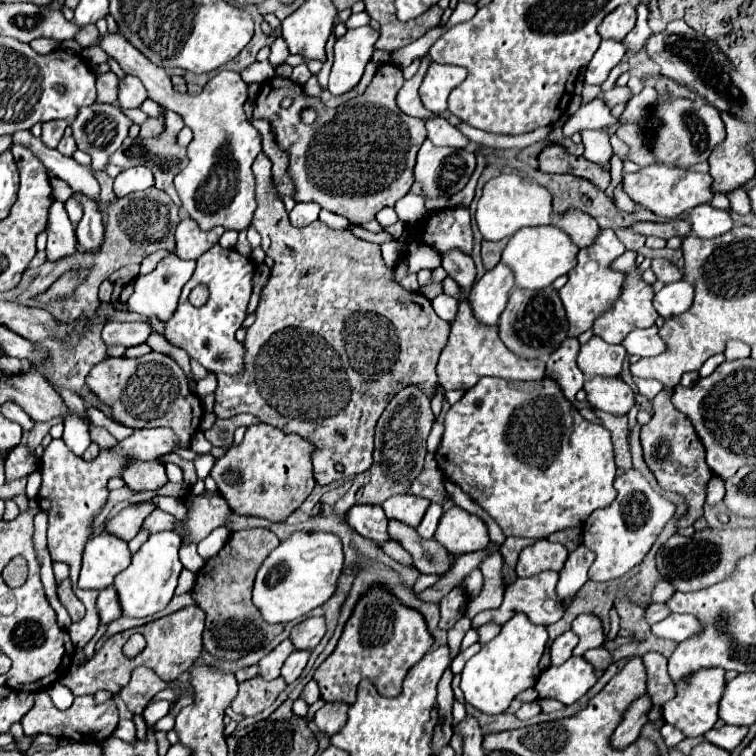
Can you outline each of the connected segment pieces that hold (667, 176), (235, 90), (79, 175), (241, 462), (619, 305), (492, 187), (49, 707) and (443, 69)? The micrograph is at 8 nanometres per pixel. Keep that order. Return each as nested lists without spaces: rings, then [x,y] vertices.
[[[660,162],[640,168],[634,174],[624,174],[622,180],[624,180],[626,194],[634,202],[650,208],[652,212],[656,212],[658,216],[664,216],[664,218],[678,218],[682,212],[686,212],[698,204],[710,202],[714,196],[712,178],[708,174],[700,174],[700,172],[692,172],[692,170],[684,170],[684,168],[672,168],[672,166],[666,166]]]
[[[106,34],[100,38],[100,48],[114,58],[126,74],[138,76],[148,90],[148,96],[168,110],[178,112],[186,126],[192,128],[194,140],[188,144],[188,166],[174,178],[176,192],[182,200],[182,210],[198,222],[202,230],[224,226],[226,230],[244,230],[250,226],[256,210],[252,162],[262,150],[260,134],[246,118],[242,106],[248,100],[248,82],[238,72],[218,72],[198,96],[176,94],[170,76],[164,68],[154,66],[140,50],[136,50],[122,34]]]
[[[20,130],[20,132],[12,134],[12,144],[26,146],[48,170],[52,170],[58,178],[66,180],[74,192],[82,192],[82,194],[88,194],[90,198],[98,200],[100,186],[98,186],[94,174],[90,172],[90,168],[80,166],[74,158],[62,156],[56,148],[48,148],[40,138],[32,136],[30,130]]]
[[[256,424],[246,430],[242,444],[232,446],[222,458],[216,460],[216,464],[212,468],[212,478],[216,480],[218,492],[224,494],[224,498],[228,500],[230,508],[236,514],[260,516],[260,518],[268,518],[272,522],[282,522],[306,500],[306,496],[314,488],[310,454],[312,454],[312,444],[308,440],[304,440],[302,436],[286,434],[280,428],[274,428],[270,424]]]
[[[628,250],[628,252],[626,252],[626,258],[618,258],[618,260],[614,262],[614,268],[616,268],[616,270],[628,272],[628,280],[626,280],[626,284],[624,284],[622,296],[614,302],[614,306],[612,306],[606,314],[602,314],[602,316],[594,322],[594,328],[592,328],[596,336],[604,338],[604,340],[610,342],[610,344],[620,344],[632,330],[650,328],[650,326],[656,322],[656,318],[658,318],[658,312],[656,312],[656,308],[652,306],[652,298],[654,298],[652,286],[646,284],[646,282],[640,278],[640,272],[638,272],[634,260],[636,260],[636,252]]]
[[[500,174],[484,184],[482,196],[478,200],[476,224],[484,236],[484,240],[502,240],[518,232],[526,226],[542,226],[550,224],[552,216],[552,196],[544,186],[536,186],[528,178],[520,178],[516,174]]]
[[[40,690],[36,692],[36,704],[34,708],[22,718],[22,728],[28,736],[36,736],[36,734],[50,734],[54,738],[66,738],[66,740],[80,740],[80,742],[96,742],[102,744],[104,740],[108,740],[112,736],[112,732],[118,726],[118,708],[114,704],[114,700],[108,700],[104,704],[94,704],[92,696],[82,696],[76,698],[74,704],[66,710],[58,710],[48,692]]]
[[[432,62],[420,86],[420,98],[424,106],[434,114],[446,112],[450,92],[456,86],[460,86],[464,80],[466,80],[466,70],[462,66],[444,66]]]

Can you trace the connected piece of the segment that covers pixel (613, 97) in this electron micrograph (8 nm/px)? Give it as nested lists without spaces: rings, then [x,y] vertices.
[[[614,86],[612,90],[604,92],[602,94],[602,100],[608,104],[608,106],[616,106],[620,102],[628,102],[632,98],[632,92],[628,86]]]

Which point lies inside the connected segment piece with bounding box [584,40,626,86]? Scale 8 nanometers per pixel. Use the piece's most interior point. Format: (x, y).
(610, 53)

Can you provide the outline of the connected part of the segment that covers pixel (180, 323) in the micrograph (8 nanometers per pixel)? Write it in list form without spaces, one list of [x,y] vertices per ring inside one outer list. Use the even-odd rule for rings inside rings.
[[[214,244],[206,254],[196,260],[196,270],[188,284],[182,288],[178,310],[166,322],[164,336],[168,338],[168,342],[186,350],[192,360],[202,364],[212,374],[224,372],[230,376],[238,376],[244,372],[245,348],[243,343],[236,340],[235,334],[247,316],[255,268],[253,262],[234,248],[222,248],[220,244]],[[198,284],[204,284],[210,292],[208,302],[200,308],[188,302],[190,290]],[[218,356],[224,360],[218,360]]]

